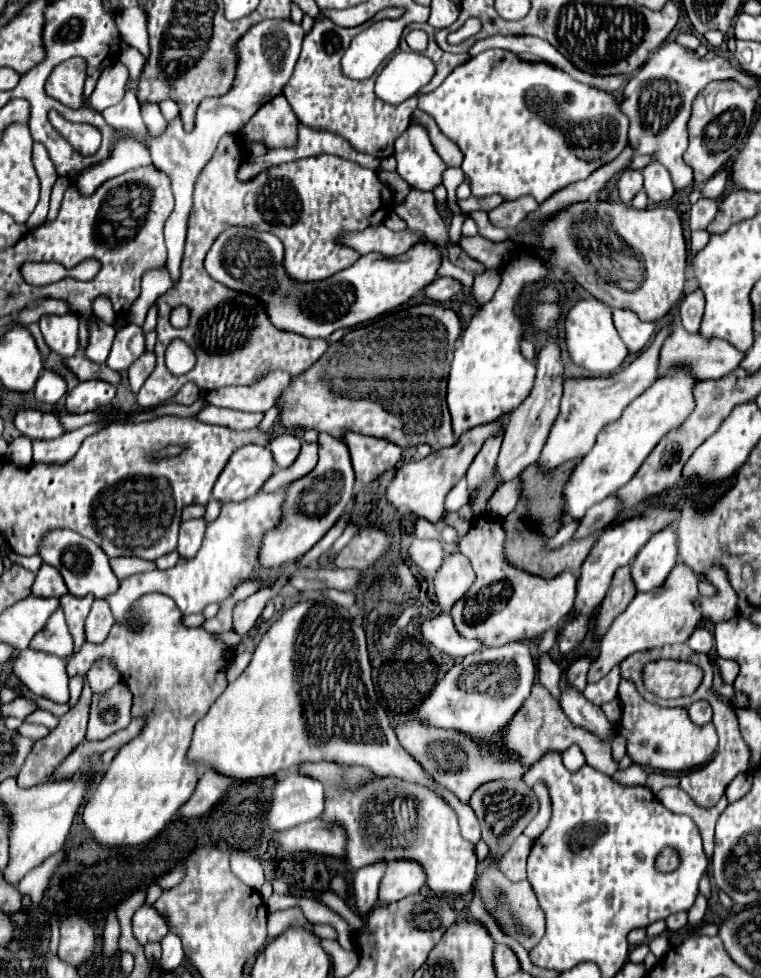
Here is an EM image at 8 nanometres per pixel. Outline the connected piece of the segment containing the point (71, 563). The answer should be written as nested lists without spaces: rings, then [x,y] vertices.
[[[52,530],[52,532],[48,532],[38,546],[38,554],[42,556],[42,560],[46,564],[54,566],[62,574],[70,594],[74,594],[74,596],[94,594],[96,598],[104,598],[104,596],[118,590],[120,582],[118,582],[118,578],[114,576],[114,572],[108,564],[108,556],[92,540],[86,540],[84,536],[80,536],[72,530]]]

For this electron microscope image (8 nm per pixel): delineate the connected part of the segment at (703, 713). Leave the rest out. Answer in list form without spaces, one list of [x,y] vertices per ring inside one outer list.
[[[698,700],[694,702],[690,708],[688,708],[688,714],[690,714],[690,720],[696,724],[696,726],[706,726],[712,722],[712,708],[710,704]]]

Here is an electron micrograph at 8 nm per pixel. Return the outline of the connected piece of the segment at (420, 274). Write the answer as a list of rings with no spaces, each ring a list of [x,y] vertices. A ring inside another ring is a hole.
[[[244,226],[222,232],[206,256],[206,270],[216,282],[256,298],[274,328],[306,338],[328,338],[338,328],[352,328],[394,311],[436,278],[438,266],[440,250],[432,242],[418,242],[402,256],[384,258],[374,252],[360,256],[350,268],[320,282],[298,282],[284,270],[280,238]]]

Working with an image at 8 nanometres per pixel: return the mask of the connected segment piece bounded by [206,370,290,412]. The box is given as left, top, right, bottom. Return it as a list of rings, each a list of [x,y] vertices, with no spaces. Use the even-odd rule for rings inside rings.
[[[272,370],[266,372],[258,380],[258,384],[252,386],[228,386],[206,394],[206,402],[220,406],[220,408],[232,408],[232,410],[244,410],[244,412],[266,412],[274,406],[276,398],[282,394],[282,390],[290,384],[290,374],[284,370]]]

